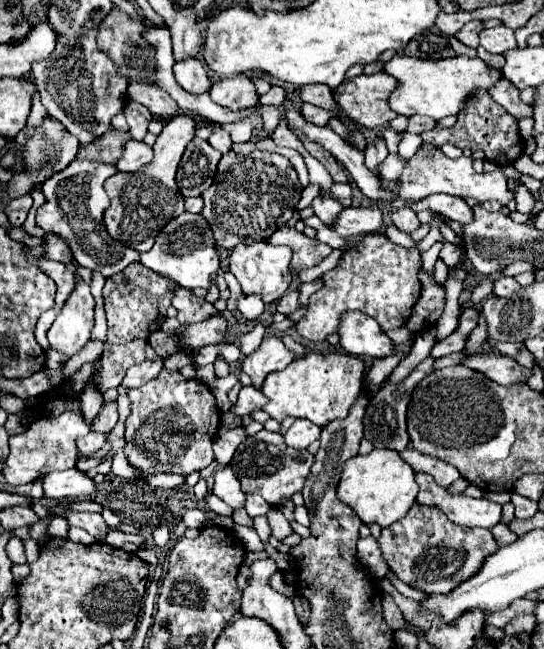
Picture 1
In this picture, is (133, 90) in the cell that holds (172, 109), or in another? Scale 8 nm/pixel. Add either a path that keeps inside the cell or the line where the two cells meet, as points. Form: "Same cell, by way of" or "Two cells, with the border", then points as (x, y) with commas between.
Same cell, by way of (154, 95)

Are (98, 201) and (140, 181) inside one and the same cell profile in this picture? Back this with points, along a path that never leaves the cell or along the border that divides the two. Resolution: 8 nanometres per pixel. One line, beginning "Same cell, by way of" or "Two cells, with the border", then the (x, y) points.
Two cells, with the border (117, 171), (104, 183), (111, 205), (104, 211), (103, 224), (112, 239), (139, 252)

